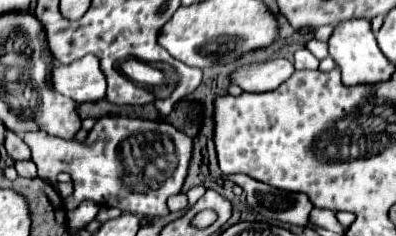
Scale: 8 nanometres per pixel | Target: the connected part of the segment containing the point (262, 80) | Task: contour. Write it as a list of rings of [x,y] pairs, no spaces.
[[[268,60],[268,62],[250,62],[240,66],[230,74],[230,80],[238,84],[246,92],[270,92],[278,88],[288,76],[292,76],[294,66],[284,60]]]

